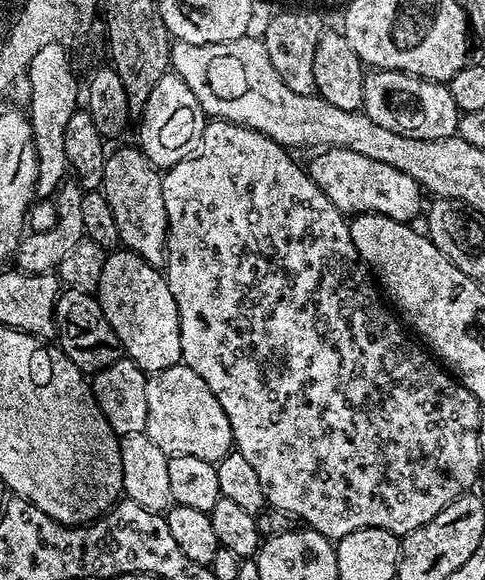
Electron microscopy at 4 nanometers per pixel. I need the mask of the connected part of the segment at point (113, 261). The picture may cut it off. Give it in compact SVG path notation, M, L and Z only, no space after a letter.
M113 251L104 262L98 299L110 326L114 326L114 334L118 334L123 355L145 374L181 363L178 306L159 267L148 264L134 252Z

